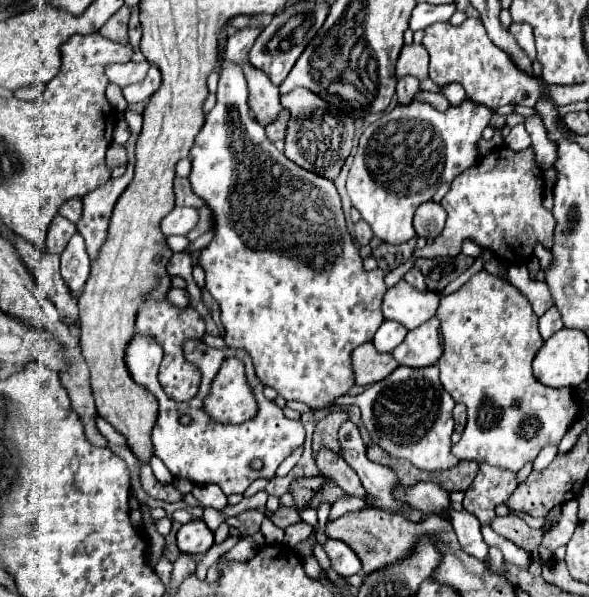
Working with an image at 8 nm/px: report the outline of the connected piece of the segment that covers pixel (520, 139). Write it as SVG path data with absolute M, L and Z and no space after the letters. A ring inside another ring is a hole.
M521 123L521 125L515 125L515 127L509 131L509 135L505 137L505 145L511 147L511 149L515 149L515 151L527 149L529 143L531 143L531 139L529 139L523 123Z

